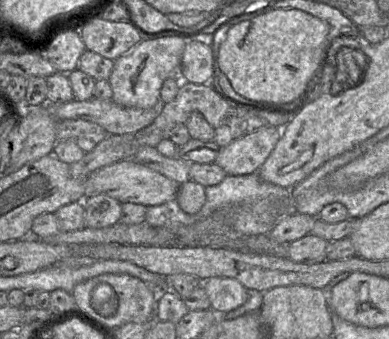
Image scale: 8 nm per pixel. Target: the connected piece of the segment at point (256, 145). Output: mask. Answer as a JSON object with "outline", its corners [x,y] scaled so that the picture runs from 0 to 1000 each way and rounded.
{"outline":[[[679,372],[566,434],[550,475],[586,516],[658,510],[722,404],[725,381]]]}

